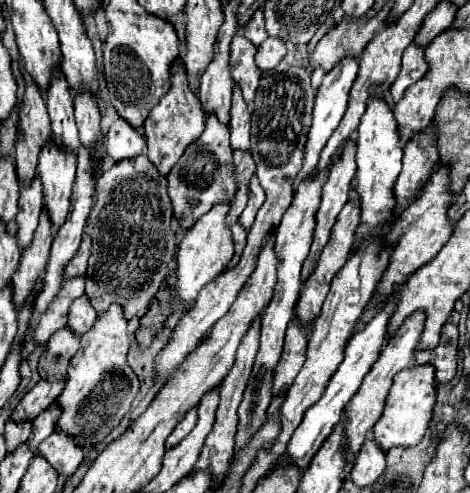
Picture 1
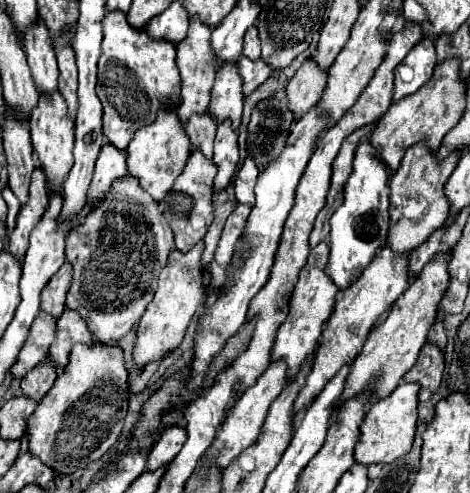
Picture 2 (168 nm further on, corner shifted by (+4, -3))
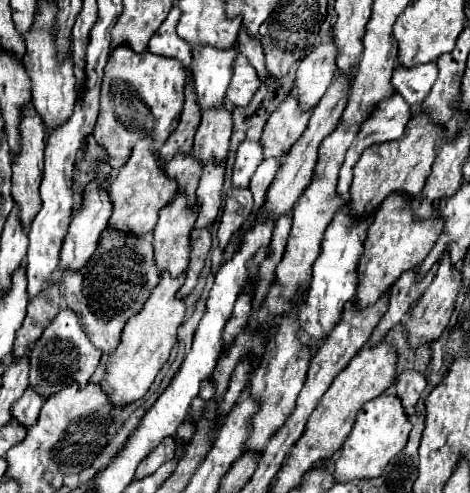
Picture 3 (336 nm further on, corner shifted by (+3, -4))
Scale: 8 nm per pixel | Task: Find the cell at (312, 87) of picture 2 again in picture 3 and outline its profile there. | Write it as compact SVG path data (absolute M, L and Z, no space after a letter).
M288 95L278 105L278 109L270 115L264 127L264 133L262 133L264 157L278 157L282 155L282 151L290 149L304 133L308 119L310 119L310 111L304 111L298 105L296 95Z

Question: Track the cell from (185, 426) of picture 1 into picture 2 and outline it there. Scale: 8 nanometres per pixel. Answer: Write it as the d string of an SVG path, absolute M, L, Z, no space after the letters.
M173 426L161 434L157 440L157 446L149 452L147 458L147 470L157 470L161 466L167 466L181 450L185 444L185 428L183 426Z

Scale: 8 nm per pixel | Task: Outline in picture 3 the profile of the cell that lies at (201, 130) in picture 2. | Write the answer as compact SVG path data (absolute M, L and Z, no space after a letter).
M176 155L166 163L166 173L178 181L178 191L186 193L188 199L194 199L202 167L202 161L198 161L194 155Z

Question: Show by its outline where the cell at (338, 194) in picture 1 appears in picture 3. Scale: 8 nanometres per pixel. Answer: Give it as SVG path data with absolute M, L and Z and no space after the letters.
M394 93L378 107L372 111L372 115L362 123L358 137L350 145L344 165L340 169L340 179L338 179L338 195L348 197L350 193L350 183L352 183L352 169L358 163L362 151L374 143L382 141L392 141L398 139L404 133L404 127L412 115L412 109L406 105L406 101Z

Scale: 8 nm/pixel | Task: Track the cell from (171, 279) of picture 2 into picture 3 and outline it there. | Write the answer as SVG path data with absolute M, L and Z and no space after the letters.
M186 271L180 273L178 277L164 273L160 277L160 283L154 287L150 299L142 307L142 311L128 319L122 331L120 345L108 357L106 377L100 381L100 385L110 395L110 401L114 405L128 405L142 399L150 389L150 385L154 383L162 365L168 361L172 347L178 343L176 331L186 317L184 297L178 297L178 291L184 285L184 281L186 281Z

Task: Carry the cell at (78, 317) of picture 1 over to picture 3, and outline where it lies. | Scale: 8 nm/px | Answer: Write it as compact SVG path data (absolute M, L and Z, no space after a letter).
M62 307L58 317L44 329L42 337L34 343L32 353L30 353L30 387L34 387L40 395L50 397L54 391L60 391L62 387L70 385L72 381L78 381L80 387L84 387L92 373L98 367L102 351L98 351L90 339L86 337L80 319L74 311L68 307Z

